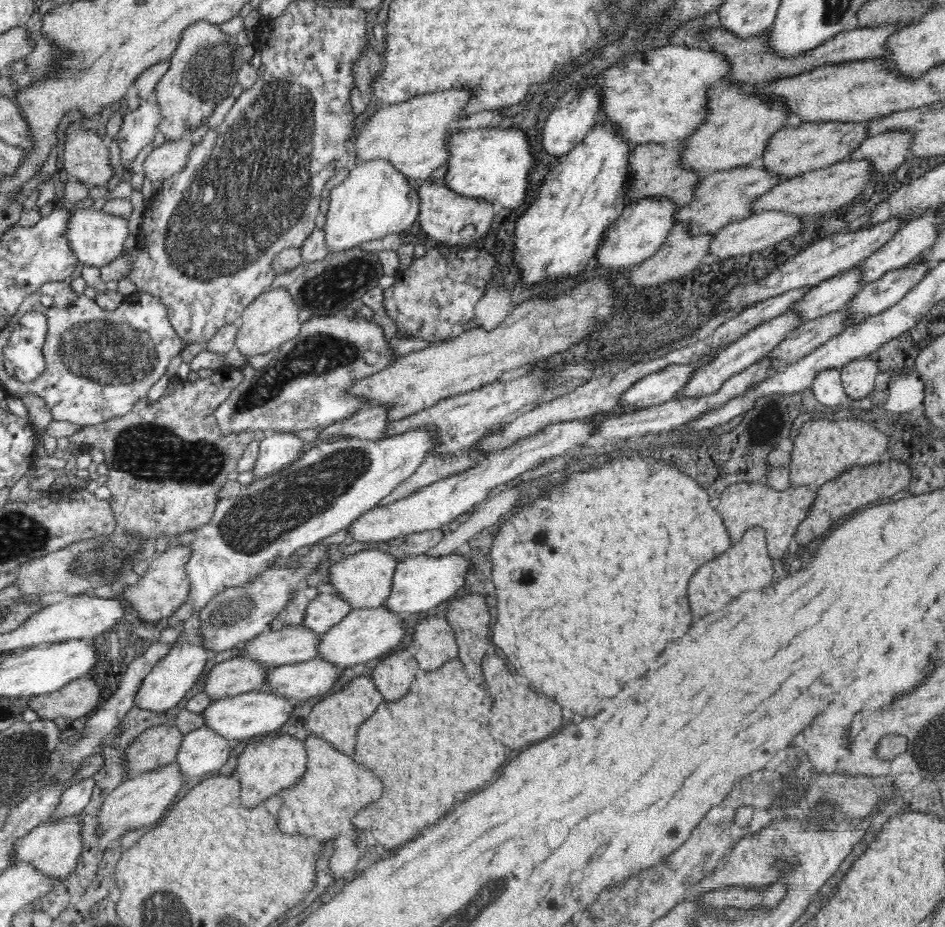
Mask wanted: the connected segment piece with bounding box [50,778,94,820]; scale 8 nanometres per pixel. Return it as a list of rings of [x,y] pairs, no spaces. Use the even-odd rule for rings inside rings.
[[[88,778],[69,786],[62,794],[60,802],[52,811],[51,818],[60,820],[64,816],[78,816],[89,803],[94,788],[94,779]]]

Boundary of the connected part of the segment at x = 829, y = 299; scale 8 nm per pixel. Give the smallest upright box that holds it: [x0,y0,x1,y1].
[790,265,862,322]

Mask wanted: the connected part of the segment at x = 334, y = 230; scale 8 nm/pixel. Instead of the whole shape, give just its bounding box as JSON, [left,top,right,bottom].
[323,161,419,254]

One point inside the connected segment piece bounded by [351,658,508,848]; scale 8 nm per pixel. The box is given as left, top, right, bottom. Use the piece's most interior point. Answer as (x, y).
(419, 744)

